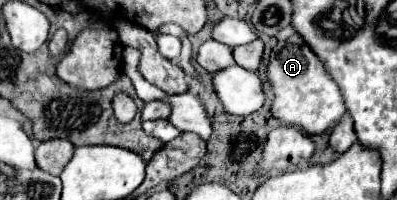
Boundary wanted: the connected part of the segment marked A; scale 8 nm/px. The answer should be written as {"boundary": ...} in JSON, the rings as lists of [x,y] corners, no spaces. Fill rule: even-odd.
{"boundary":[[[294,33],[286,41],[276,43],[270,55],[268,77],[274,87],[272,115],[282,119],[286,125],[296,125],[308,133],[322,133],[332,123],[336,125],[346,113],[344,95],[338,83],[330,77],[322,59],[302,41],[298,33]]]}

